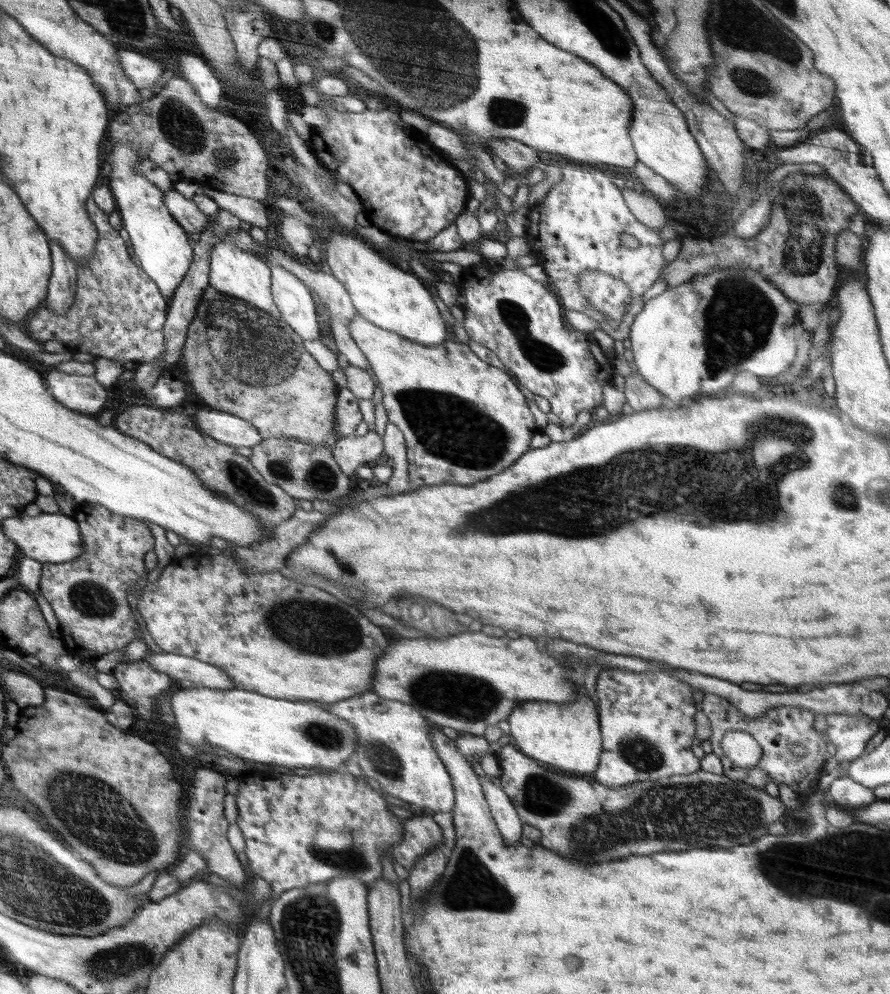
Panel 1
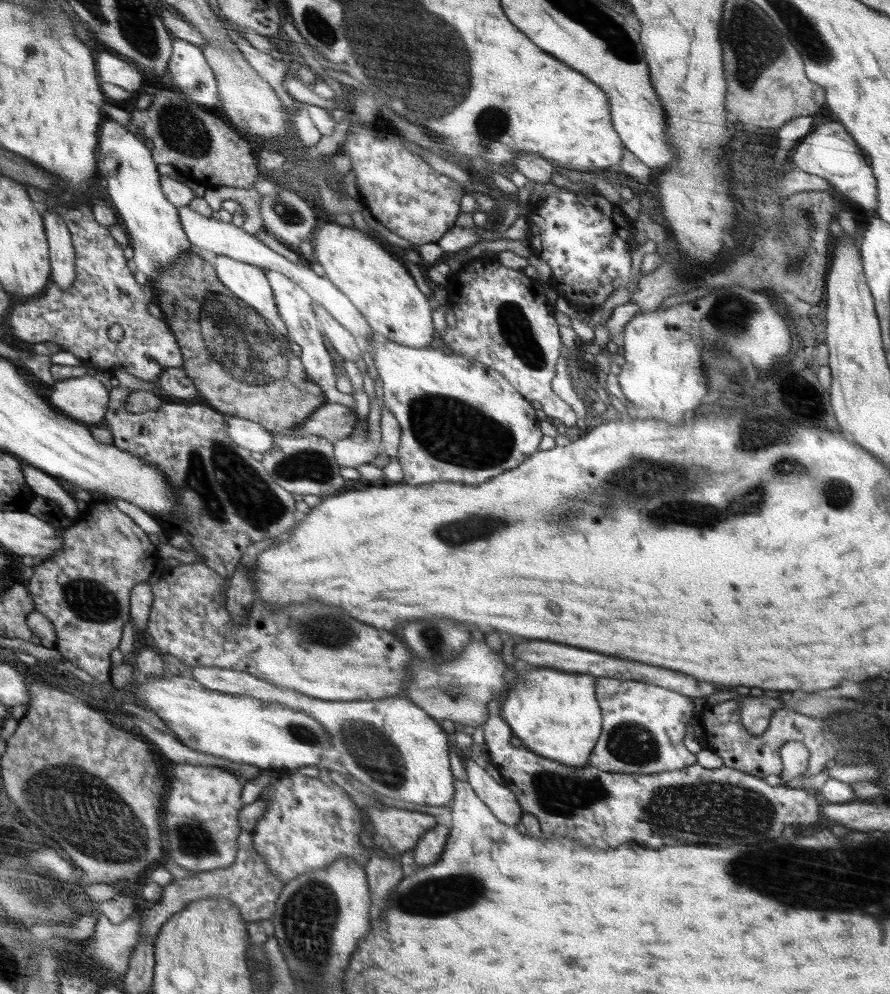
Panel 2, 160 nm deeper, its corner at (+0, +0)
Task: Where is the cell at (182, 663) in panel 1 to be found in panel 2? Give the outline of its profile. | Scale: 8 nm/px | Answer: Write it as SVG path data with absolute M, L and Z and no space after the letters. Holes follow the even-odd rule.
M190 667L191 676L209 690L216 690L227 694L247 695L262 702L274 701L294 710L301 710L311 714L332 736L333 748L339 753L340 764L350 772L356 780L364 782L372 790L384 794L397 801L406 801L418 805L431 807L448 806L455 794L455 780L451 771L450 748L448 748L448 734L440 728L437 720L416 703L408 702L404 698L386 698L386 700L354 700L354 702L334 702L308 697L294 690L272 686L260 678L254 678L246 672L218 667Z

